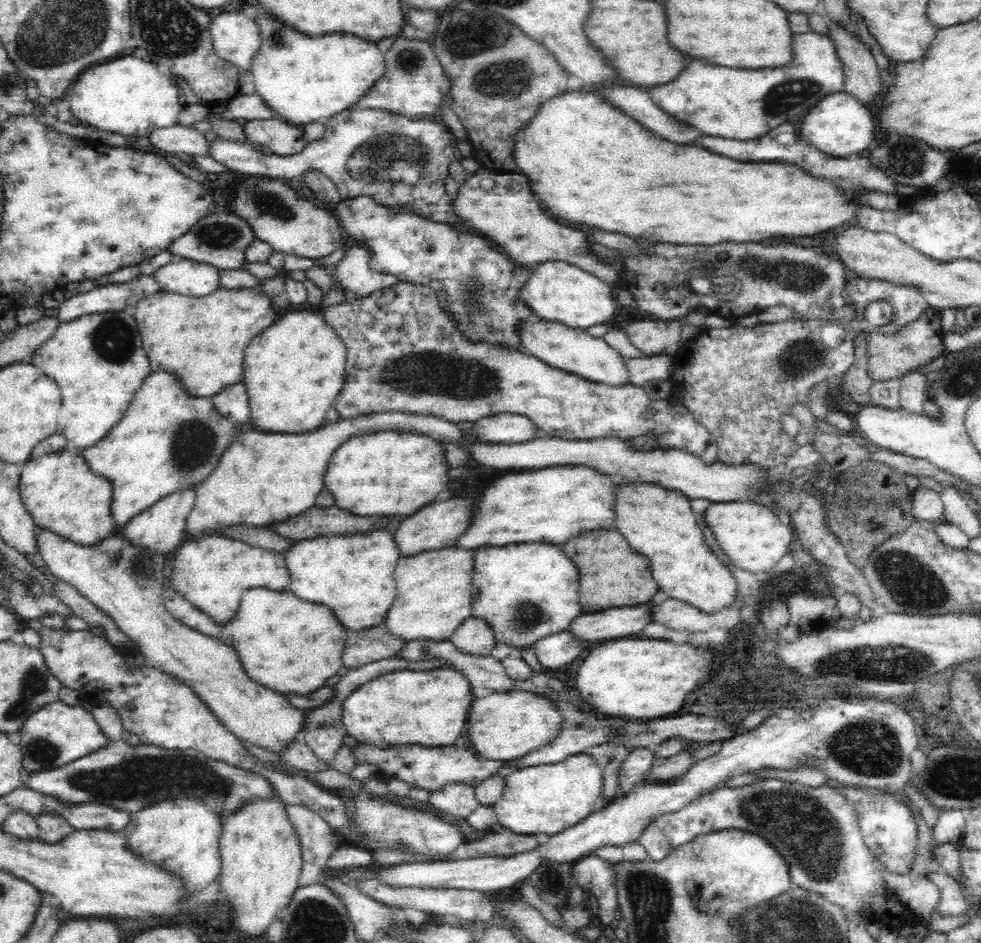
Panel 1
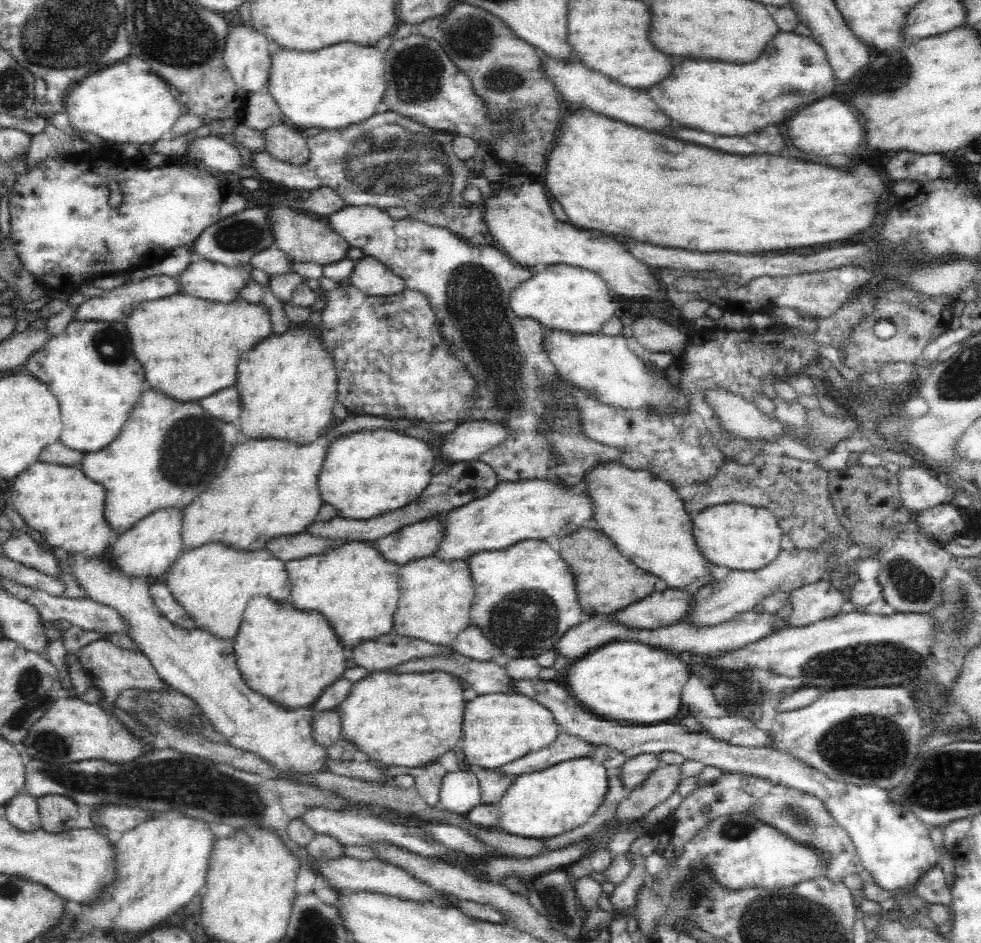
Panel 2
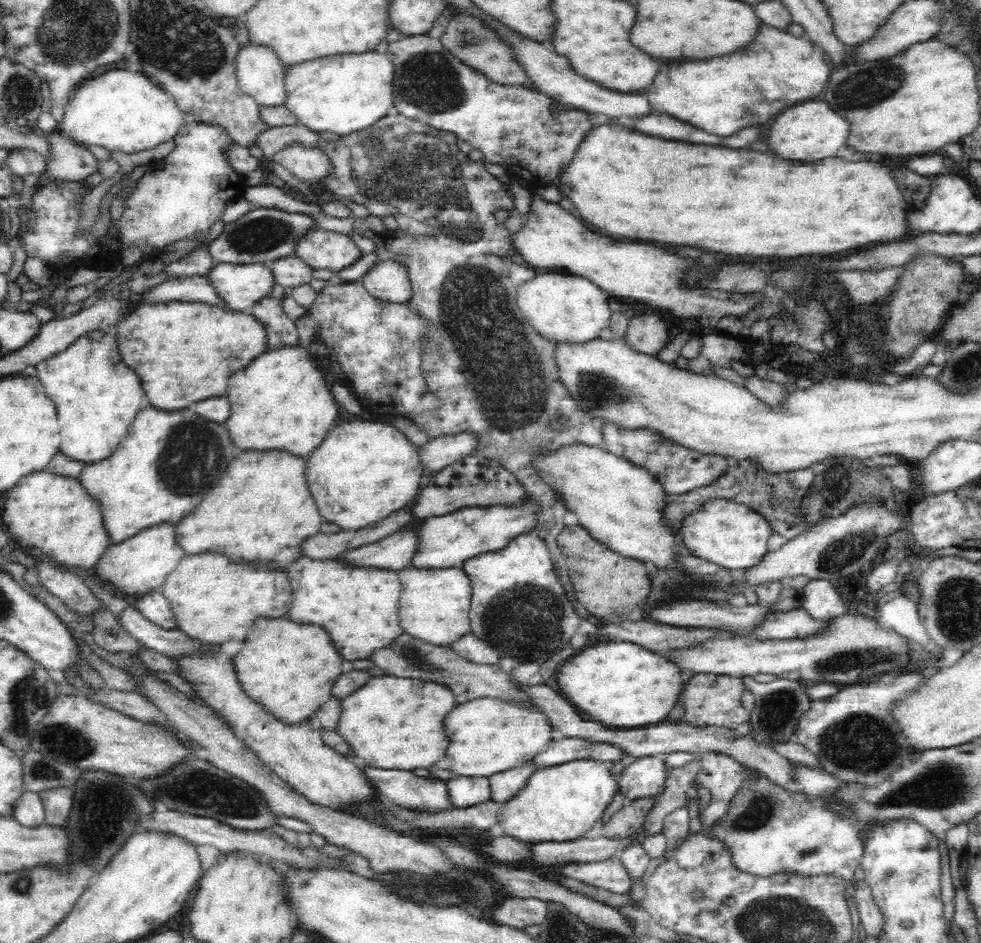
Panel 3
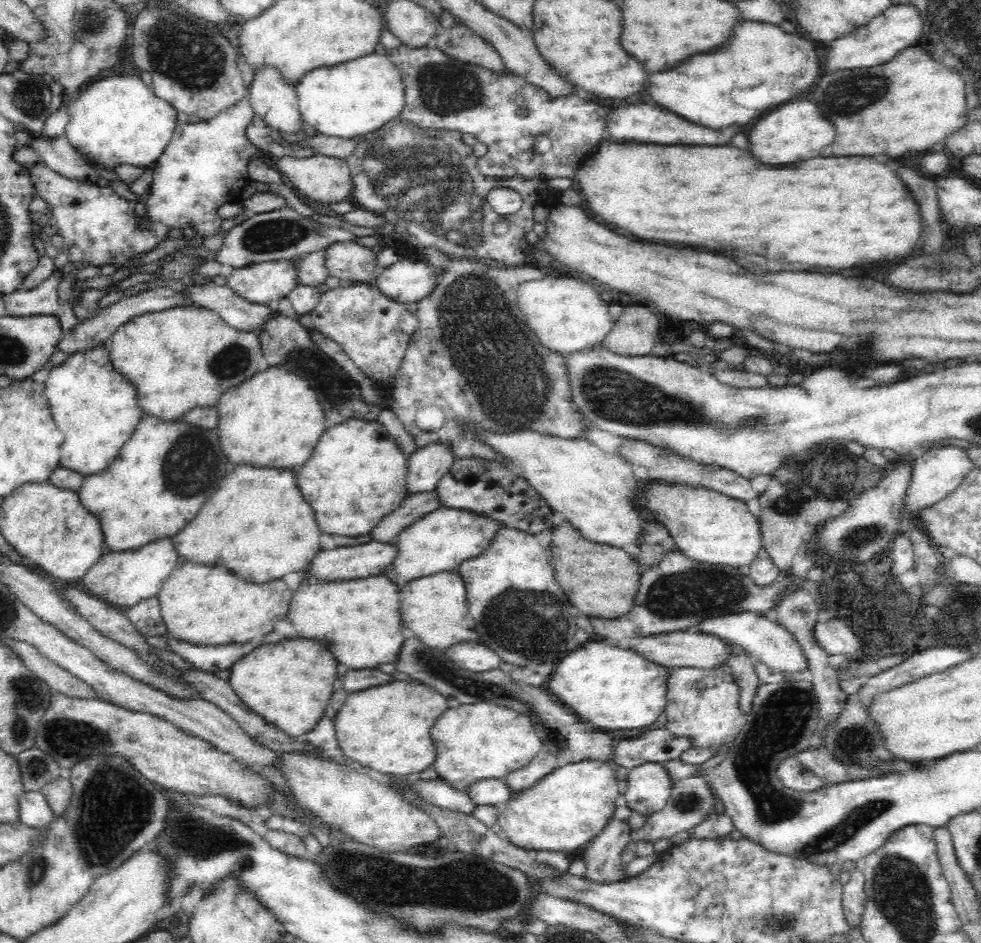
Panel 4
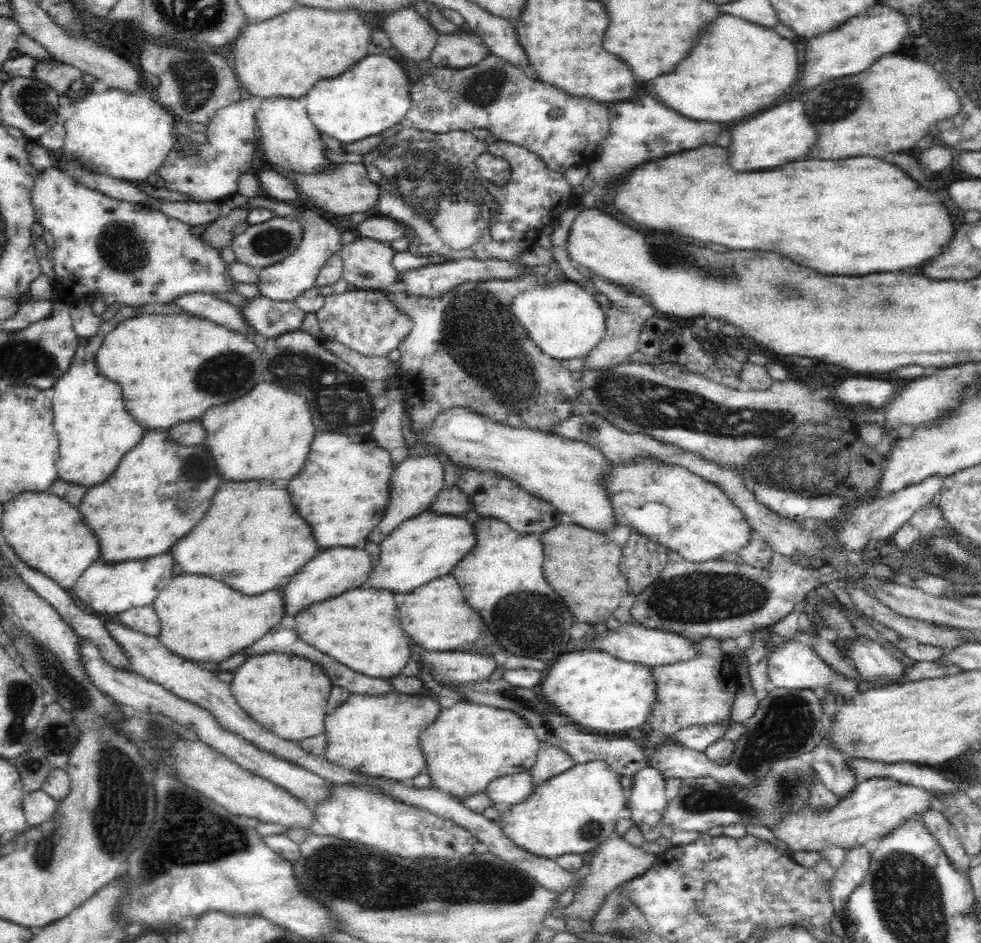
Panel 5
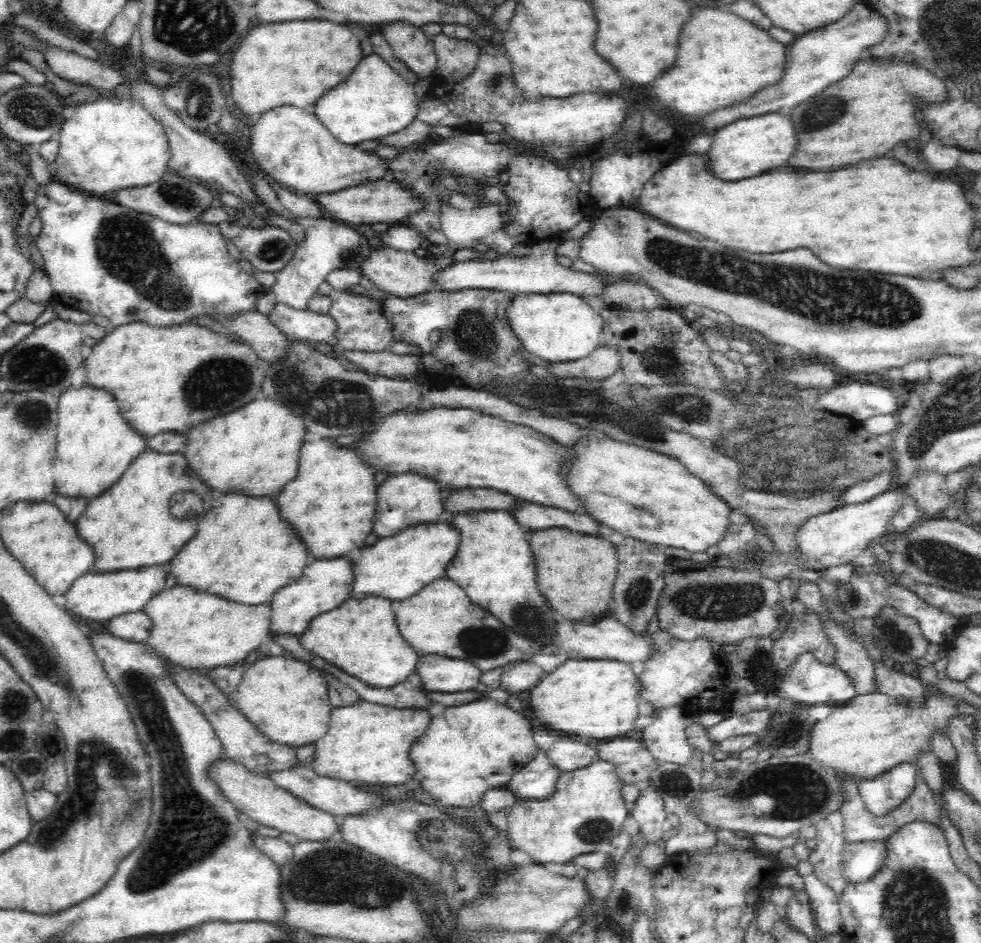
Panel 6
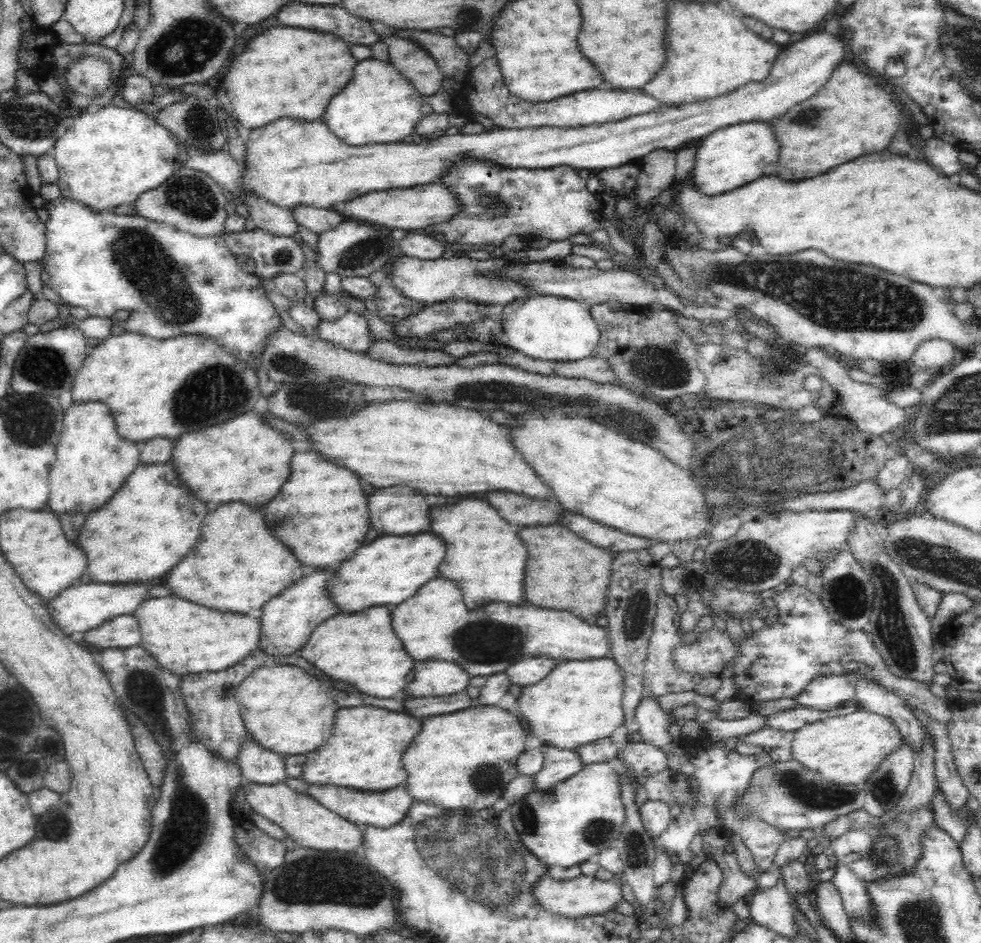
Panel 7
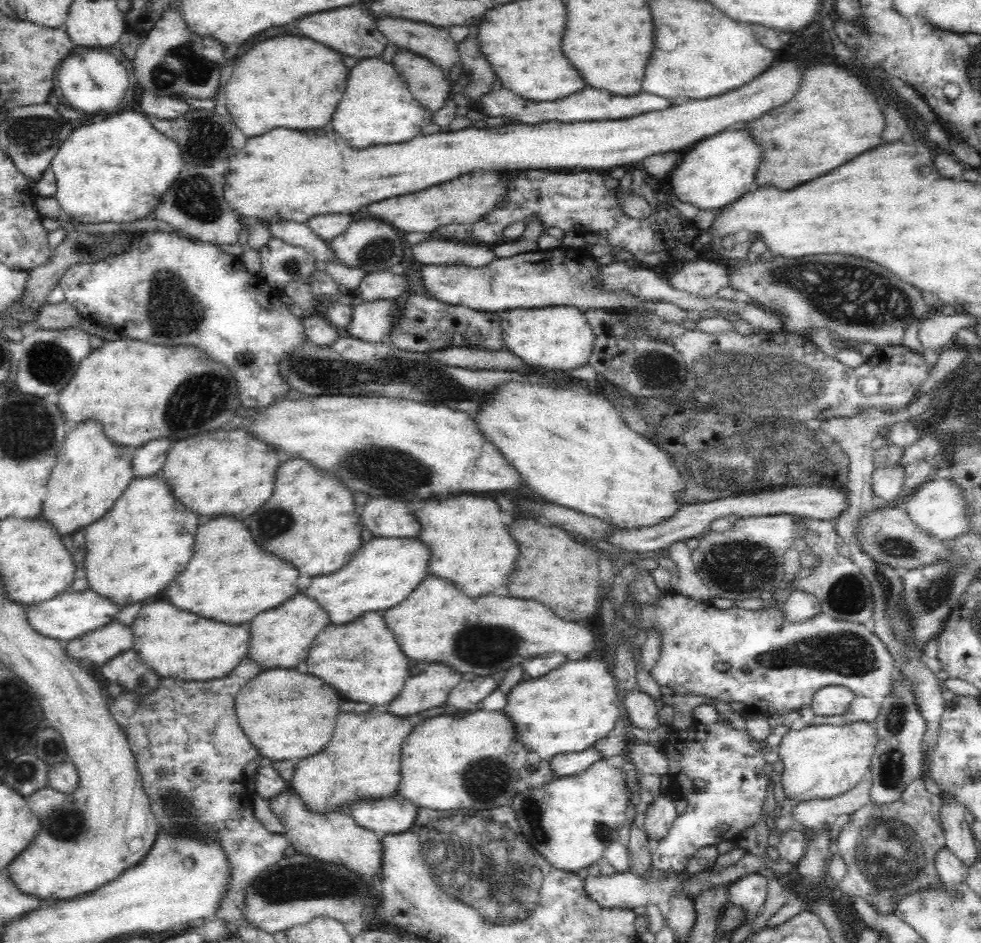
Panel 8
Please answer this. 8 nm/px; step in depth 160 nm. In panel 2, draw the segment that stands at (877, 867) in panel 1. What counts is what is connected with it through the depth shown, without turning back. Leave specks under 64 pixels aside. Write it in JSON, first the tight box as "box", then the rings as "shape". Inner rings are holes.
{"box":[651,773,866,883],"shape":[[[723,773],[710,785],[704,785],[686,796],[680,807],[651,831],[652,834],[661,837],[654,852],[662,859],[666,859],[668,865],[681,854],[684,844],[693,840],[706,826],[710,826],[712,820],[734,814],[754,815],[755,820],[768,824],[783,836],[818,851],[827,864],[822,877],[826,877],[832,883],[844,883],[846,876],[860,875],[866,870],[852,838],[834,816],[830,815],[820,798],[795,788],[774,784],[768,779],[742,773]]]}

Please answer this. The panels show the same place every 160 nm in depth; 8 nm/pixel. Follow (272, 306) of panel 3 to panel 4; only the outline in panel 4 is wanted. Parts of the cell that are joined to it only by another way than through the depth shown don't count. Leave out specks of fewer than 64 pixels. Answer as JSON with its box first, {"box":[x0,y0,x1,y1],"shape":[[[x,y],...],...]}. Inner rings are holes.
{"box":[257,312,385,427],"shape":[[[273,312],[257,334],[269,366],[284,366],[290,372],[304,377],[306,381],[310,382],[314,391],[319,394],[319,401],[326,414],[328,427],[334,426],[334,424],[342,424],[352,418],[377,420],[377,416],[385,404],[365,404],[360,397],[358,384],[354,384],[353,380],[342,371],[342,368],[336,365],[336,362],[331,361],[330,357],[315,347],[310,339],[309,332],[297,320]]]}

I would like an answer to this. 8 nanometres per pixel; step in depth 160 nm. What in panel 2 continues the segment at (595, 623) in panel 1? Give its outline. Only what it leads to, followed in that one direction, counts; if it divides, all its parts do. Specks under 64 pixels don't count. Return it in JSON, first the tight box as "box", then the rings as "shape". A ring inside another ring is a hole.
{"box":[610,589,693,629],"shape":[[[686,589],[655,590],[646,600],[634,602],[610,618],[631,629],[662,628],[686,616],[693,596]]]}

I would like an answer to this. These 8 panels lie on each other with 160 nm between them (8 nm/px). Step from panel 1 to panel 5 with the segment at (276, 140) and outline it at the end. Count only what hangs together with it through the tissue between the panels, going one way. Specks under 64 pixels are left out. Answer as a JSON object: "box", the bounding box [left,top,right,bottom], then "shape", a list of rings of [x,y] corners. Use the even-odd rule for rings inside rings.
{"box":[289,163,381,215],"shape":[[[334,163],[324,171],[314,172],[310,175],[289,174],[292,182],[298,186],[304,196],[308,196],[311,207],[322,208],[332,214],[352,214],[364,212],[366,215],[377,214],[377,200],[381,196],[378,185],[368,178],[366,167],[362,163]]]}

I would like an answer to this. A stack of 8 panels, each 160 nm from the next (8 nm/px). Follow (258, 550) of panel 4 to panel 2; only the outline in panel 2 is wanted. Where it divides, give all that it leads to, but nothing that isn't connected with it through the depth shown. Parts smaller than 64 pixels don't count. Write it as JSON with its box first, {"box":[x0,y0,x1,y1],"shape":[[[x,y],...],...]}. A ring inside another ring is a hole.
{"box":[181,416,426,550],"shape":[[[348,416],[346,420],[335,421],[309,444],[300,445],[286,439],[246,440],[244,444],[236,444],[224,472],[183,508],[181,533],[184,548],[223,542],[238,550],[262,550],[270,538],[302,533],[323,505],[318,475],[332,440],[360,430],[405,432],[408,428],[425,427],[426,423],[414,418],[392,420],[384,416]]]}

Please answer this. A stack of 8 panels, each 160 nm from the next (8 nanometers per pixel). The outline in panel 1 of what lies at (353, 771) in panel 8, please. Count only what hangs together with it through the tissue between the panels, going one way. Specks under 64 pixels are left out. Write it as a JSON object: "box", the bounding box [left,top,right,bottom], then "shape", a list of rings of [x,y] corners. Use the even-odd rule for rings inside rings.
{"box":[342,666,474,748],"shape":[[[448,666],[432,670],[400,668],[372,678],[370,682],[355,688],[343,702],[342,726],[359,742],[371,742],[384,748],[394,744],[425,744],[430,747],[450,746],[458,735],[466,731],[469,706],[474,700],[468,679]]]}

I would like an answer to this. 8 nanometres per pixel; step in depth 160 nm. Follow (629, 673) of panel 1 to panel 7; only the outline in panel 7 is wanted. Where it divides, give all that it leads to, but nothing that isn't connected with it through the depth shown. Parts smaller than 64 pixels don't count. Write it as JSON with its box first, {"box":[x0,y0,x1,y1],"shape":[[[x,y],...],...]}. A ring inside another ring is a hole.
{"box":[518,656,625,750],"shape":[[[610,656],[601,659],[560,660],[556,666],[538,684],[522,687],[518,699],[521,718],[530,724],[533,735],[548,747],[574,750],[582,744],[593,743],[595,740],[609,737],[617,728],[624,724],[625,716],[622,706],[624,675],[617,662]]]}

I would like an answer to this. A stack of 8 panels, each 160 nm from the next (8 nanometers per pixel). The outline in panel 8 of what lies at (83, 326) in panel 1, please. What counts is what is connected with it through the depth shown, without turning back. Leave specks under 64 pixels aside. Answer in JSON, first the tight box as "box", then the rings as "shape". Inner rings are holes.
{"box":[40,422,135,537],"shape":[[[96,422],[70,428],[64,446],[58,450],[57,463],[47,482],[40,518],[54,527],[61,537],[88,528],[116,504],[135,478],[132,449],[110,442]]]}

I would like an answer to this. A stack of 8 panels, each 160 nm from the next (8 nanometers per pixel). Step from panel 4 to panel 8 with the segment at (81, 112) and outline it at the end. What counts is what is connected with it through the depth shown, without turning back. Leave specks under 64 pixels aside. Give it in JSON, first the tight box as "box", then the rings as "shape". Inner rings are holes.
{"box":[51,112,185,224],"shape":[[[122,112],[100,120],[98,124],[88,124],[72,130],[70,138],[62,144],[54,155],[51,169],[57,182],[55,197],[63,210],[66,220],[82,224],[102,224],[102,222],[134,222],[150,218],[162,203],[162,196],[170,190],[185,162],[180,149],[169,138],[158,132],[149,122],[148,116],[140,112]]]}

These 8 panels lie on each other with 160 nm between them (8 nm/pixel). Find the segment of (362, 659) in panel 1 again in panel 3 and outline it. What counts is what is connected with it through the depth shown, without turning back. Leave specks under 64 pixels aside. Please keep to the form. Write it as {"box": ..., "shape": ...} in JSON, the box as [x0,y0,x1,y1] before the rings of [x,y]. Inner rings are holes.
{"box":[366,632,532,706],"shape":[[[404,632],[392,640],[388,646],[370,652],[370,656],[366,659],[373,662],[386,675],[444,684],[453,690],[458,703],[465,703],[469,700],[482,698],[482,696],[492,696],[532,706],[532,701],[528,701],[528,695],[518,689],[517,680],[511,673],[504,672],[498,664],[474,664],[462,658],[451,646],[433,645],[409,634],[404,634]]]}

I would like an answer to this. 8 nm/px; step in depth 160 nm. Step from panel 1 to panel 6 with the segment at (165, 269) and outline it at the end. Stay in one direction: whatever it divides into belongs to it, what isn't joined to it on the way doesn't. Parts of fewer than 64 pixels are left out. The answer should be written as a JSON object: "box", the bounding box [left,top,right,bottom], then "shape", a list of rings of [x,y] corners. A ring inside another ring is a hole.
{"box":[268,215,372,310],"shape":[[[327,215],[318,216],[318,218],[296,216],[296,222],[302,226],[303,240],[297,244],[293,259],[280,271],[274,272],[276,280],[268,289],[275,294],[277,302],[290,305],[296,310],[306,310],[310,296],[317,292],[330,270],[334,268],[358,269],[358,264],[368,258],[366,253],[372,250],[372,246],[360,234],[360,231]]]}

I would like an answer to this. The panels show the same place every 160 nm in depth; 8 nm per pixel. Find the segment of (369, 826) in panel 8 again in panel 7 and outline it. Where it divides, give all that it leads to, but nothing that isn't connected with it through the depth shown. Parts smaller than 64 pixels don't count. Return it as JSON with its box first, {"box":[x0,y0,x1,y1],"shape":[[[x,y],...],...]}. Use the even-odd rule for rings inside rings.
{"box":[284,776,414,828],"shape":[[[286,776],[284,783],[295,792],[306,796],[314,797],[319,804],[328,808],[331,812],[342,816],[342,819],[352,822],[356,826],[372,826],[379,828],[389,828],[397,824],[410,809],[414,799],[407,792],[403,785],[388,789],[386,791],[358,791],[354,788],[323,786],[322,784],[307,783],[301,777]]]}

